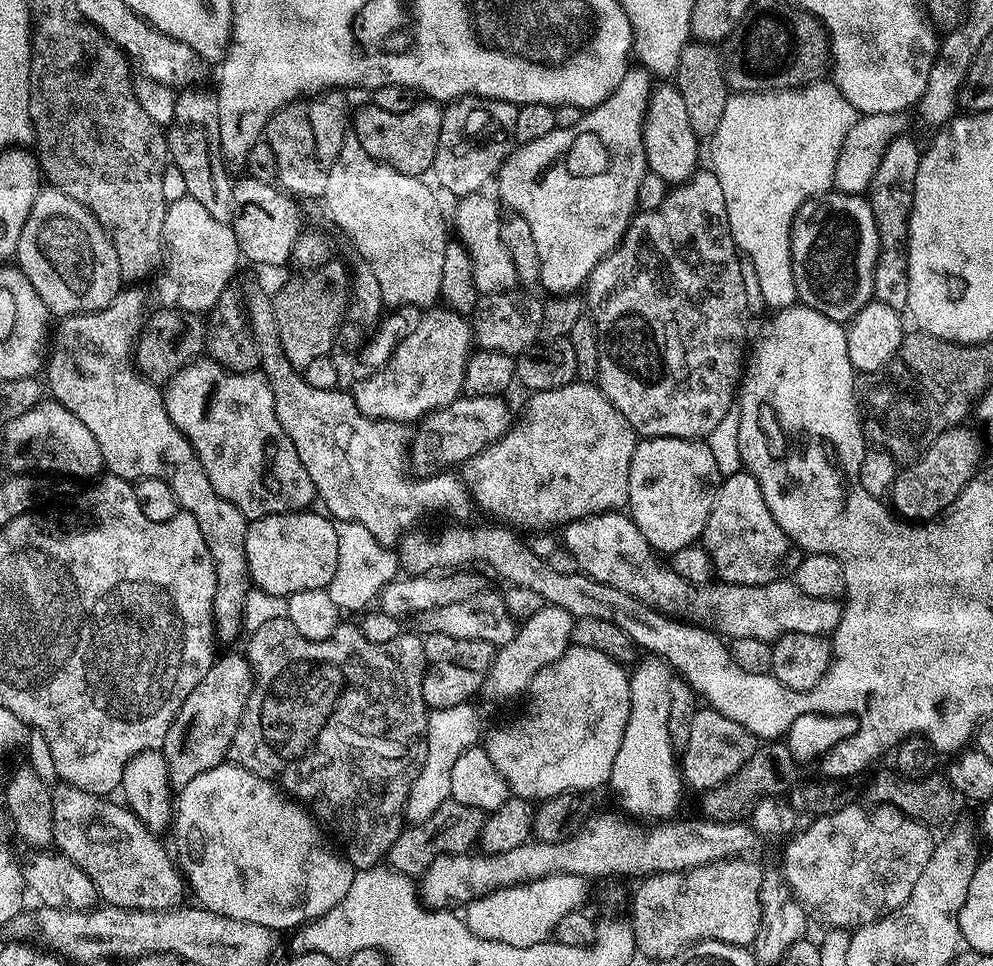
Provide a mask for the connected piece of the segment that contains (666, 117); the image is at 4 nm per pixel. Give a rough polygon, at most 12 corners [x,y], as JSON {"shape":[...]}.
{"shape":[[655,89],[644,123],[648,171],[670,186],[698,171],[701,141],[682,94]]}

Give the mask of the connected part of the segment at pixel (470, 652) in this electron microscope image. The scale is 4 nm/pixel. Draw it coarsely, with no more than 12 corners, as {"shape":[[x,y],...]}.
{"shape":[[425,635],[422,698],[467,704],[483,689],[495,644]]}

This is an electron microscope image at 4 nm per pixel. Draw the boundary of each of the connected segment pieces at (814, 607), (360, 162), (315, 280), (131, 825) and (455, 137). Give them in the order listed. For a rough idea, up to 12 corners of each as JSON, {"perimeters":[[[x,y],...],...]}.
{"perimeters":[[[788,578],[720,582],[707,592],[719,631],[774,642],[831,637],[839,599],[810,598]],[[362,150],[330,166],[328,216],[385,305],[440,300],[450,239],[427,179]],[[339,258],[271,297],[286,358],[331,353],[354,280]],[[52,793],[52,840],[113,908],[181,903],[182,874],[123,803]],[[462,96],[444,108],[431,175],[481,191],[514,151],[518,107]]]}

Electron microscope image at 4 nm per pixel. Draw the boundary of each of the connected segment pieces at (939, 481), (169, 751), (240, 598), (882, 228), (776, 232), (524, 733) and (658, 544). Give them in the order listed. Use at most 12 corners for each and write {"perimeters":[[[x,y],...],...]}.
{"perimeters":[[[949,428],[897,471],[895,515],[936,519],[968,485],[976,444]],[[247,655],[213,660],[162,751],[177,789],[225,763],[252,693]],[[136,286],[55,325],[48,388],[105,469],[162,478],[214,558],[241,635],[249,521],[210,486],[134,353]],[[892,137],[866,199],[878,230],[875,300],[908,306],[908,239],[922,155]],[[831,82],[729,95],[710,137],[737,249],[797,303],[792,223],[858,113]],[[569,646],[482,740],[509,793],[612,779],[625,665]],[[644,438],[627,515],[655,552],[697,543],[722,477],[703,439]]]}

